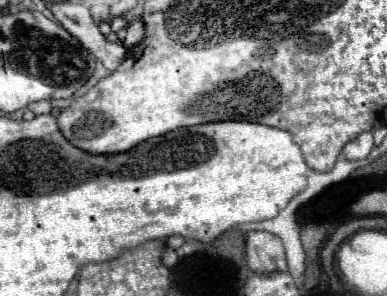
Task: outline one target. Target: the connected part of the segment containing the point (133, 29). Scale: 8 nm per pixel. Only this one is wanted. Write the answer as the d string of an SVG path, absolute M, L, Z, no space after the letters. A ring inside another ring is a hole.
M135 19L135 21L131 21L131 25L127 27L127 37L125 37L125 41L123 41L123 45L127 47L127 49L131 49L131 47L135 47L141 39L143 39L143 21L141 19Z

